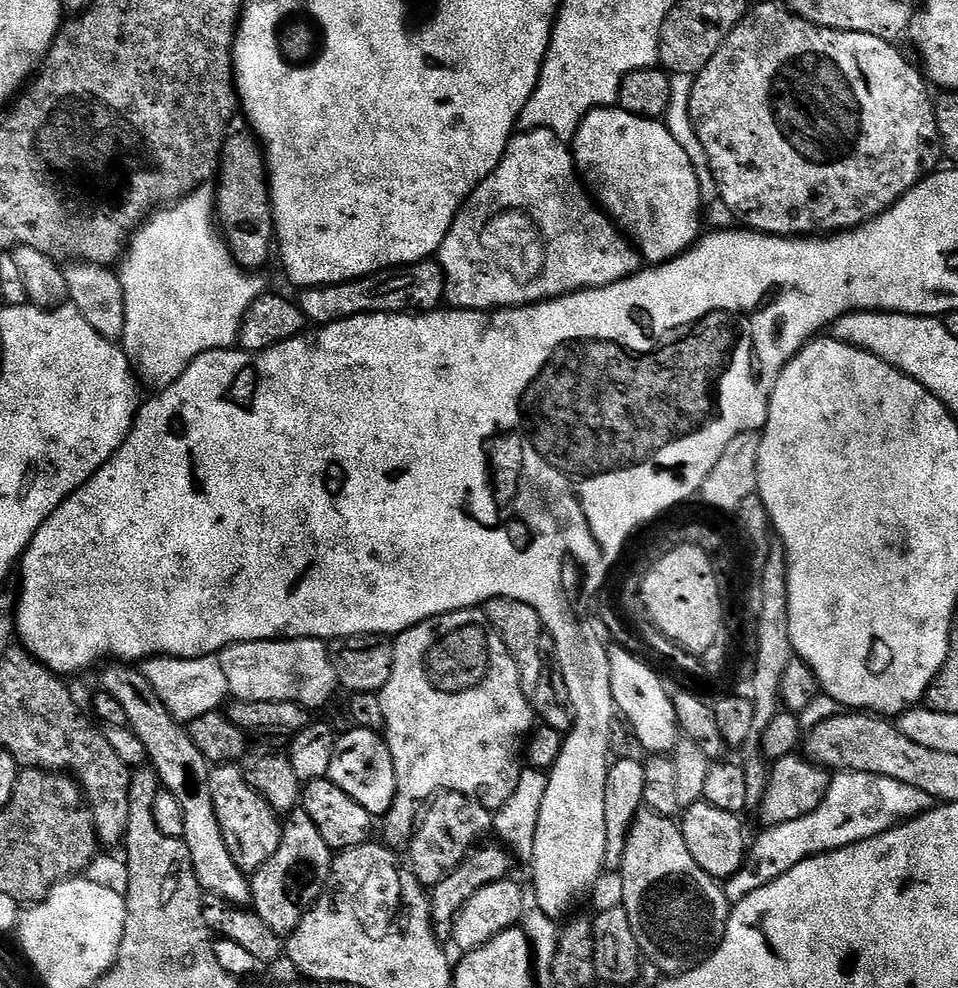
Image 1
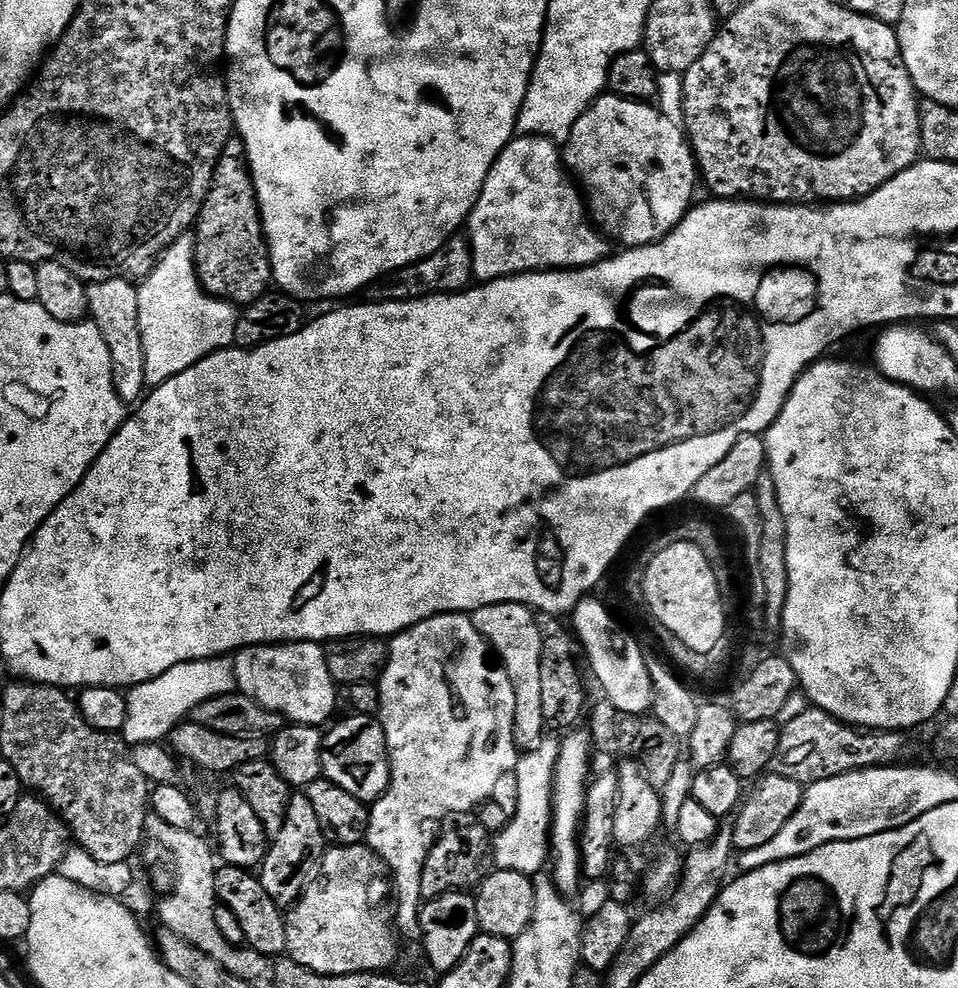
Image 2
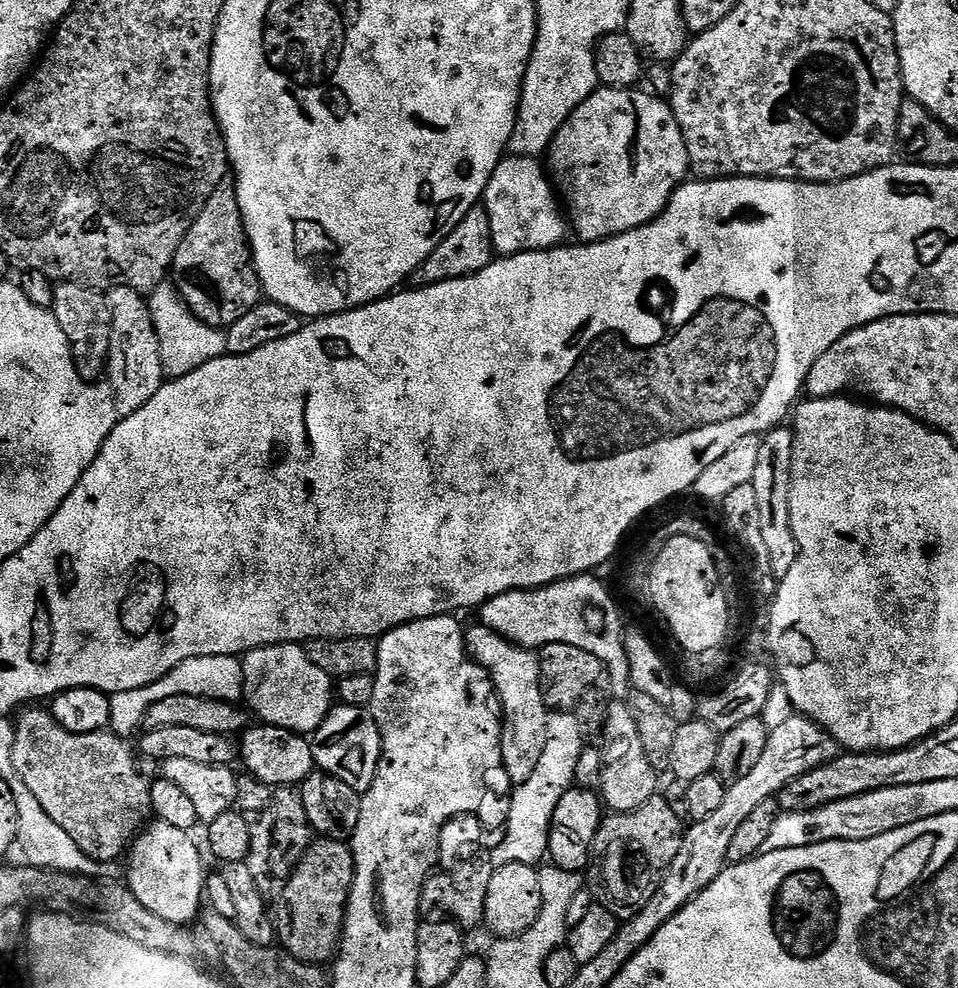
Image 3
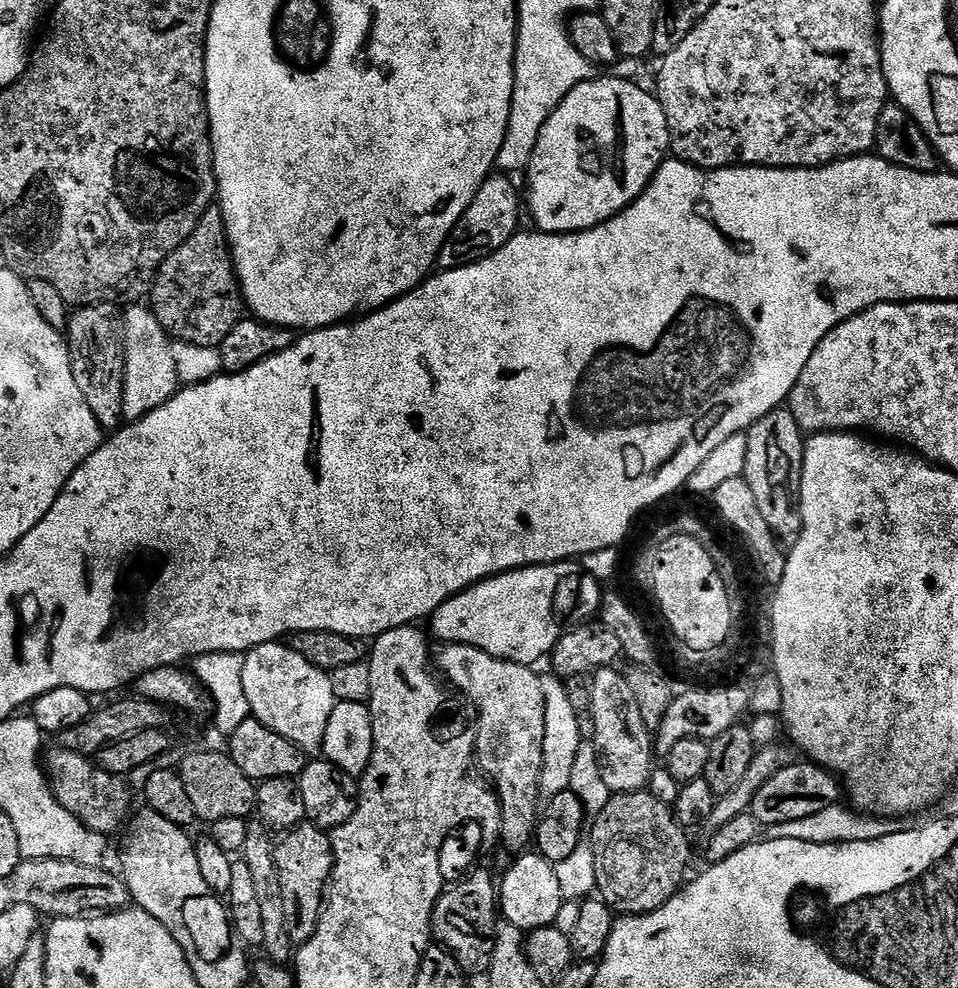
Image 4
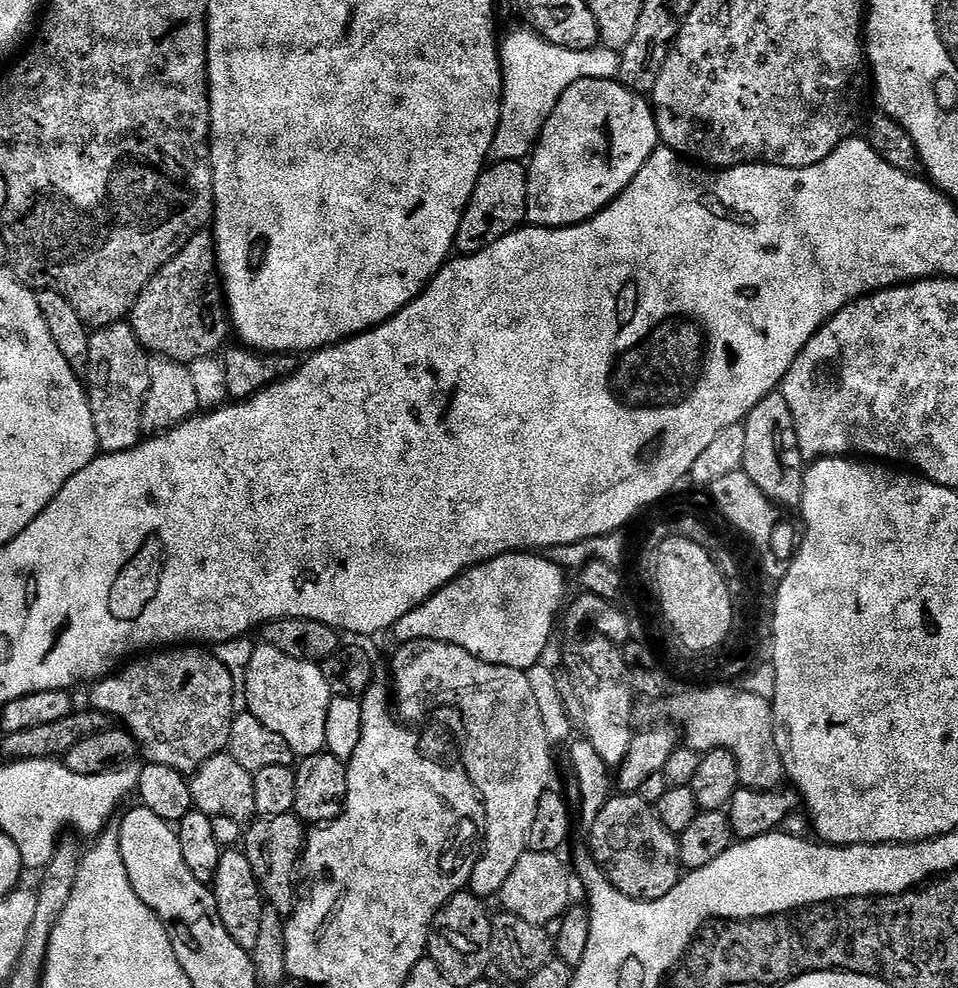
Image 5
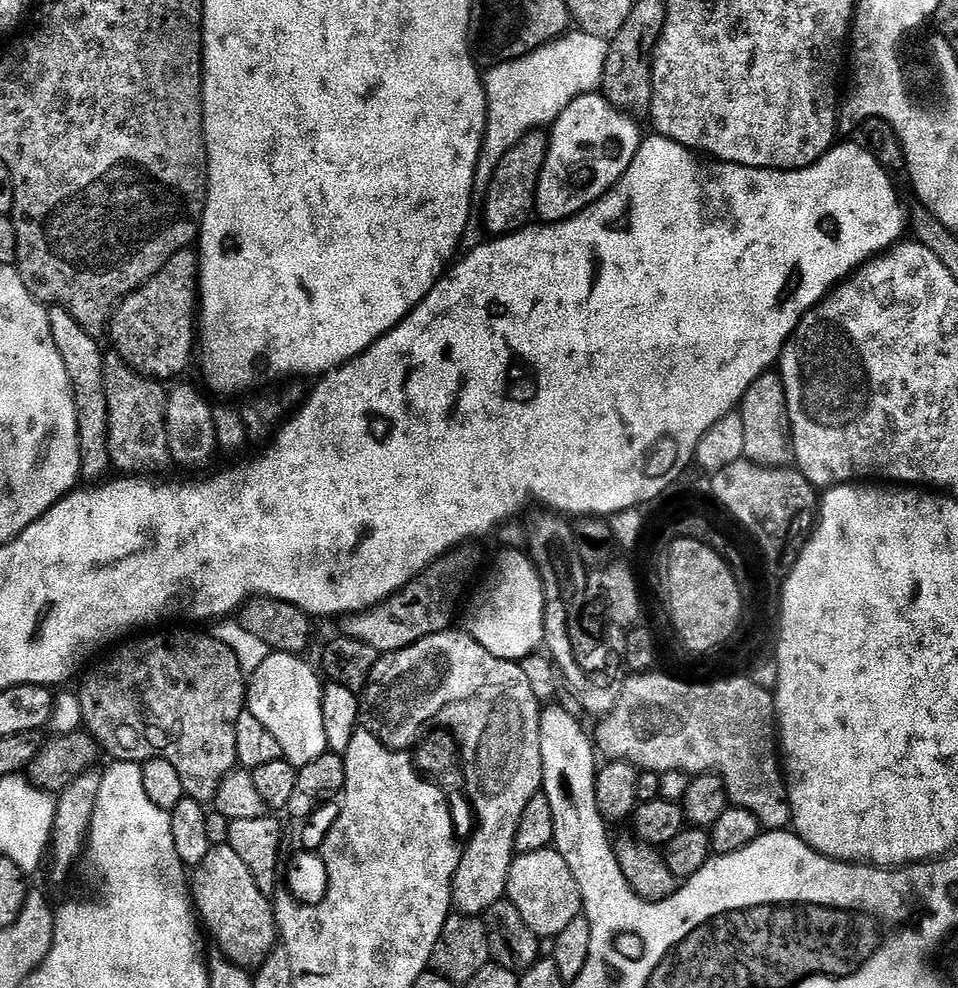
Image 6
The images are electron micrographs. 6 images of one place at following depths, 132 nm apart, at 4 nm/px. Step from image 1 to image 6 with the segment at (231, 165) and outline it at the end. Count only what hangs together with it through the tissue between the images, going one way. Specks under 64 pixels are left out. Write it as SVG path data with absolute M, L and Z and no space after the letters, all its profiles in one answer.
M191 247L178 254L154 274L137 292L131 292L116 308L110 325L111 347L130 367L157 382L175 381L192 364L192 351L198 348L198 309L200 307L200 257Z

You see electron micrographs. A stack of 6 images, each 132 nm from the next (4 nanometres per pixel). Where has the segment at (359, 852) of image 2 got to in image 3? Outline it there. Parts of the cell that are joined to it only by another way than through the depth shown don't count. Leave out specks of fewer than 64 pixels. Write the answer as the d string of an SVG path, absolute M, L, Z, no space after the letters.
M320 838L310 846L310 850L306 850L302 862L298 862L294 874L283 885L284 917L279 917L278 920L278 940L283 951L302 963L313 966L327 965L335 957L340 946L340 937L344 935L344 912L348 909L355 869L351 847L343 840Z

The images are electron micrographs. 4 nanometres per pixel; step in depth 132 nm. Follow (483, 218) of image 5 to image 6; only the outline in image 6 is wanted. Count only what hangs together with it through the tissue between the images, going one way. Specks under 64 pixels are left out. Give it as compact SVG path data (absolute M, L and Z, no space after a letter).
M537 130L526 134L510 154L506 154L498 162L498 170L494 170L492 180L486 186L488 192L484 196L484 228L492 238L508 236L511 232L519 232L529 227L531 217L536 210L536 184L542 174L542 166L548 153L548 136Z

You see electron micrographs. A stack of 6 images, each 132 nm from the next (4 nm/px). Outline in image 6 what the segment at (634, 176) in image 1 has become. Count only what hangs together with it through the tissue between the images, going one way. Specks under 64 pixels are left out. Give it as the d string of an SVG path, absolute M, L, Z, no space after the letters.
M600 94L580 96L570 102L570 106L562 110L562 114L550 128L548 153L542 166L540 180L536 184L535 215L541 216L539 219L544 222L570 220L582 209L602 199L620 181L622 174L626 174L636 151L640 149L642 133L635 123L639 124L629 113L620 112Z

